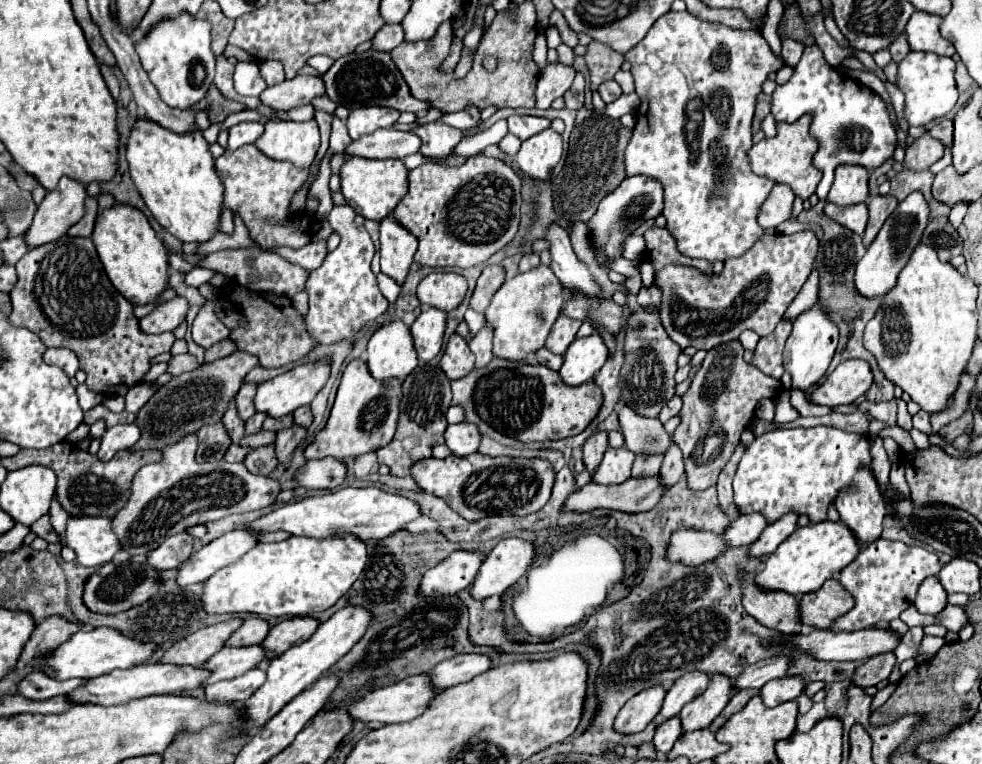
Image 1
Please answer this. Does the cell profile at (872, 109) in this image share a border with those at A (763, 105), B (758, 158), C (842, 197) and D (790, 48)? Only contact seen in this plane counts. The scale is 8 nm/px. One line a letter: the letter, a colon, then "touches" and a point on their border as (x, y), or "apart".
A: touches (770, 104)
B: touches (813, 138)
C: touches (841, 165)
D: touches (800, 56)

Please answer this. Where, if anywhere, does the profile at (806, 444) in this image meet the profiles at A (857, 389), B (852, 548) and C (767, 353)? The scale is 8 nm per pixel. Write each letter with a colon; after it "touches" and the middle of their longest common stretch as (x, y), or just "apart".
A: apart
B: touches (818, 522)
C: apart

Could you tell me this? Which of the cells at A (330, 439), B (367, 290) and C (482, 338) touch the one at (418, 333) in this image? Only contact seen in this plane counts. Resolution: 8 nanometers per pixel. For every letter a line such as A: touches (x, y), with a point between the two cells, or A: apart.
A: apart
B: apart
C: apart

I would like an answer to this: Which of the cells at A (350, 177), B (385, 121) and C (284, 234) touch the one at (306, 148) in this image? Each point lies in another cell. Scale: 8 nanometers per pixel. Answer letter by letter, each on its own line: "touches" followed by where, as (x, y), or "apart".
A: apart
B: apart
C: touches (289, 161)

